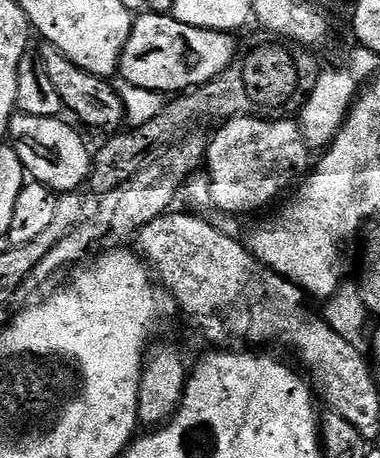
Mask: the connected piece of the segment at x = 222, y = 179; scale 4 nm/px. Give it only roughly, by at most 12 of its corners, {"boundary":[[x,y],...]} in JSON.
{"boundary":[[238,117],[207,143],[221,215],[252,214],[309,169],[299,121]]}

